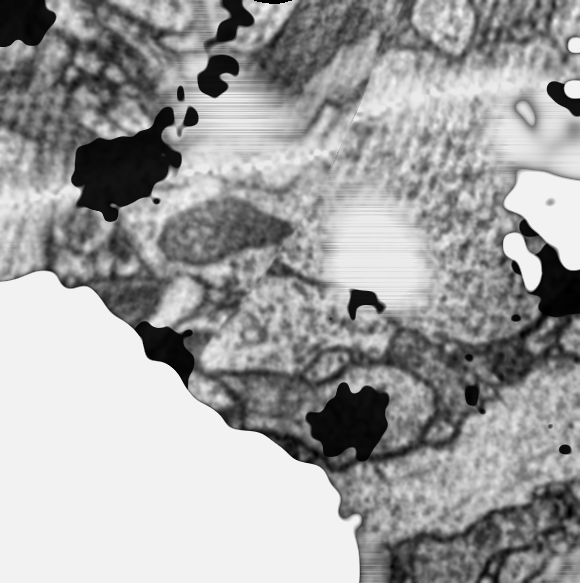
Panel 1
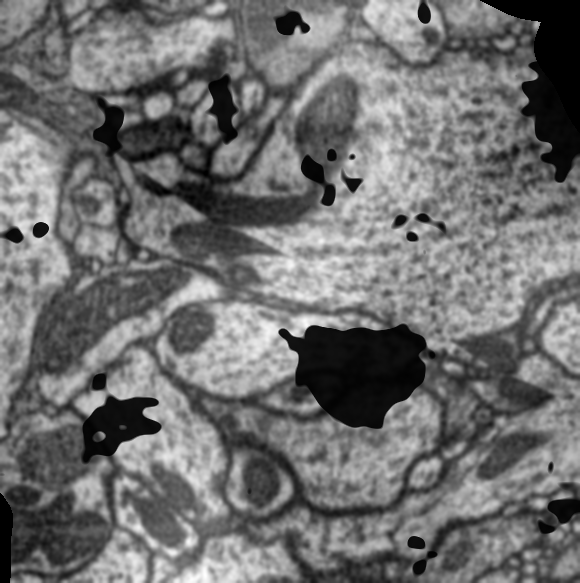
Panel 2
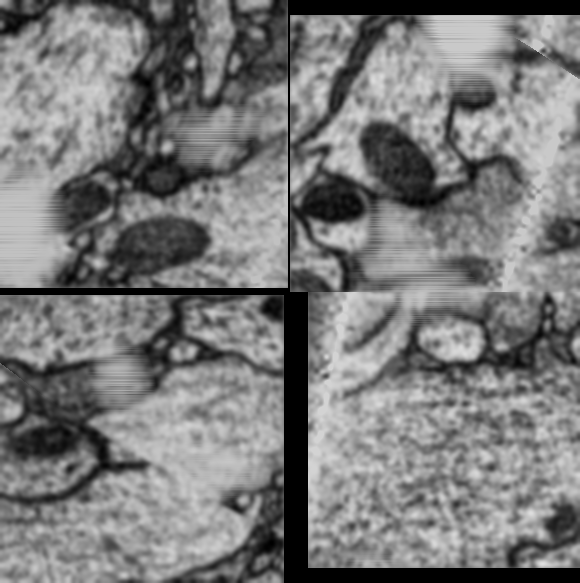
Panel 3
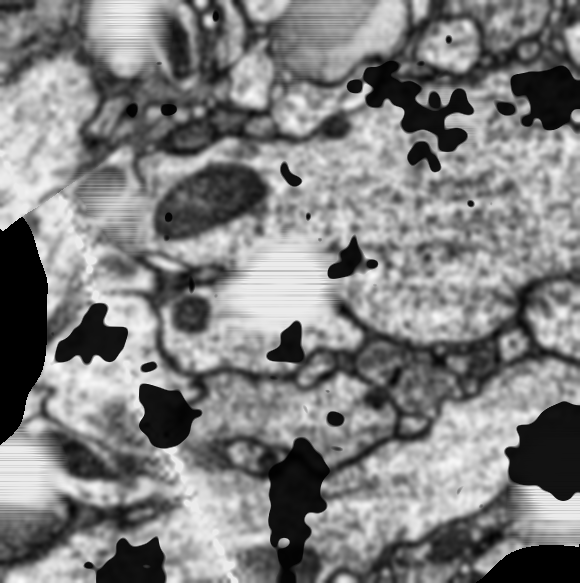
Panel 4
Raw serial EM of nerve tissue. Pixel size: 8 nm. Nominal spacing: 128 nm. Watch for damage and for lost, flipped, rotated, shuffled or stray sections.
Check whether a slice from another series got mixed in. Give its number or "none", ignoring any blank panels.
none

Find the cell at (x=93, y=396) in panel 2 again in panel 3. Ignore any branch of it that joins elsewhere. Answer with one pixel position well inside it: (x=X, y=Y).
(x=396, y=118)

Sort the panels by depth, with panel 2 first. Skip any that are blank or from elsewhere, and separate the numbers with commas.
2, 1, 4, 3

